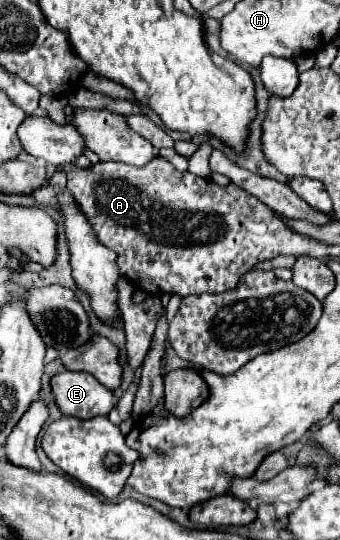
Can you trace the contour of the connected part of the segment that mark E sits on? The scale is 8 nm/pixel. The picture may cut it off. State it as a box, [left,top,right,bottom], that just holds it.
[50,372,114,420]

